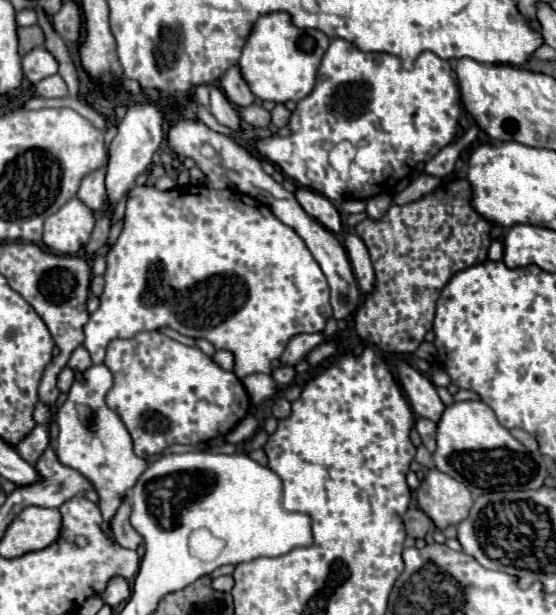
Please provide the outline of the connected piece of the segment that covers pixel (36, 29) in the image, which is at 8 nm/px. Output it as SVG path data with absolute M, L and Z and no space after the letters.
M31 25L31 27L19 27L17 29L19 35L19 53L25 55L35 47L41 47L45 41L45 35L41 31L39 25Z

